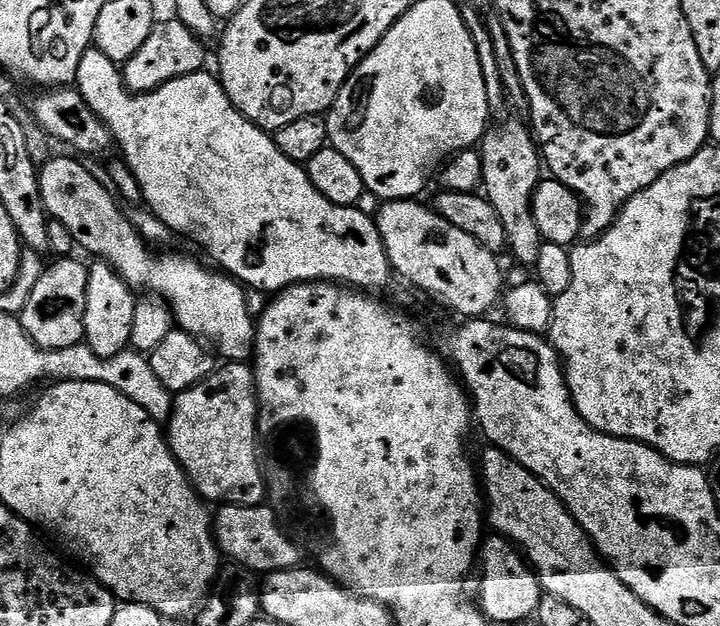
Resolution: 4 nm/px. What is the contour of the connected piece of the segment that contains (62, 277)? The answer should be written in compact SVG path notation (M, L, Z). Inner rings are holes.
M60 258L36 280L28 292L24 309L18 312L20 325L40 348L62 350L81 343L86 318L86 286L89 265L79 264L76 258Z

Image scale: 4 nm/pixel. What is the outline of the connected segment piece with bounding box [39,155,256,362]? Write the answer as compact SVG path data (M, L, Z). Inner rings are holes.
M54 156L45 159L39 169L42 202L49 217L62 222L81 249L111 265L133 290L163 301L171 309L179 331L189 332L212 346L220 344L218 352L225 361L251 361L256 347L256 325L248 309L245 285L207 263L199 264L192 256L150 246L127 220L117 197L103 179L100 181L86 165L79 164L84 163L79 159Z

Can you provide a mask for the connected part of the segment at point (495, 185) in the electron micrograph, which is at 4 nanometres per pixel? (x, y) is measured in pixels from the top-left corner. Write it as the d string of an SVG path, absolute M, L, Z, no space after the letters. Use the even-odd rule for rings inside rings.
M504 120L500 125L489 127L478 148L482 158L482 192L490 206L498 210L502 226L506 226L507 251L520 264L534 266L538 262L538 250L546 242L534 222L532 196L536 193L542 173L542 157L536 137L529 125L520 120Z

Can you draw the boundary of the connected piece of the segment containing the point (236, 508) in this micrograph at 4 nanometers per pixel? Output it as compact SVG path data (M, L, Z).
M226 504L217 509L214 512L216 547L227 559L229 556L230 559L237 560L240 563L237 565L241 569L251 570L257 574L267 574L301 567L301 545L289 535L281 517L271 507L264 504L254 506Z

